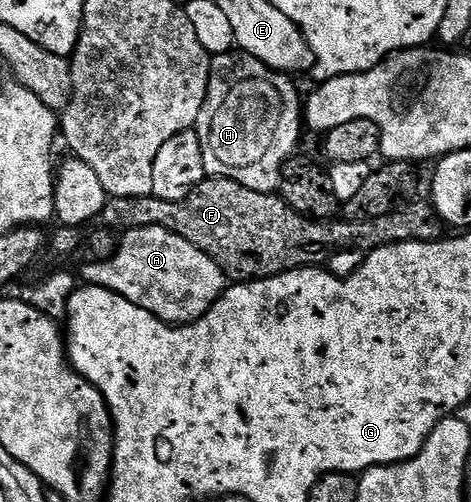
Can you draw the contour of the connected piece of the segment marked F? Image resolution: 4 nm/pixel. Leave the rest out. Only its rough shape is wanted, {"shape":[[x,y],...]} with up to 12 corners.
{"shape":[[206,176],[185,201],[109,197],[100,224],[163,227],[230,282],[336,253],[440,241],[428,200],[315,221],[277,193]]}

